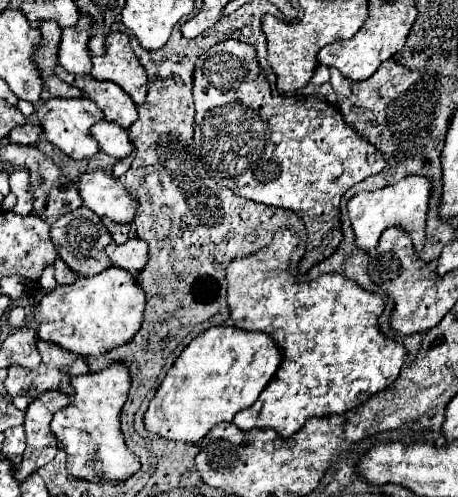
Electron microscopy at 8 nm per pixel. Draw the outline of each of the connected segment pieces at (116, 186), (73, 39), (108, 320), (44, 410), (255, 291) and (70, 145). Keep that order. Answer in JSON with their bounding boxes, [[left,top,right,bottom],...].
[[77,171,139,223],[59,15,93,75],[33,267,145,357],[15,391,69,481],[227,229,407,439],[37,97,103,159]]

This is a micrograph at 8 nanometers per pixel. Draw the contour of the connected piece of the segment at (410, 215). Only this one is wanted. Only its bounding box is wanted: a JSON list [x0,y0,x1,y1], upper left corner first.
[347,175,433,253]

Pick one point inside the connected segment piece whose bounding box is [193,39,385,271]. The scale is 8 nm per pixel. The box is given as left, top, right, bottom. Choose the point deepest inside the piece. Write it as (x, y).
(280, 159)

